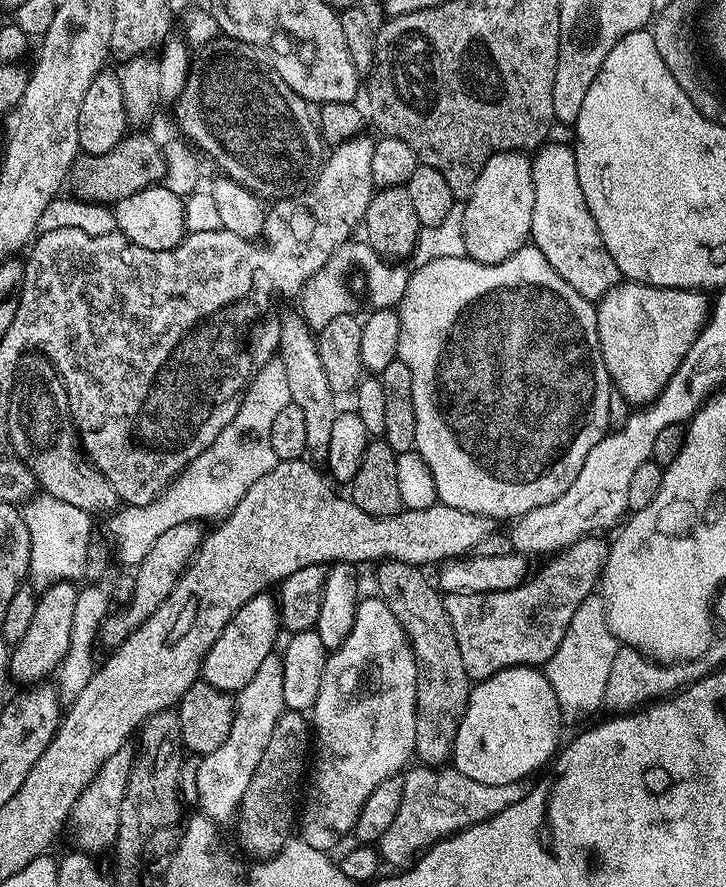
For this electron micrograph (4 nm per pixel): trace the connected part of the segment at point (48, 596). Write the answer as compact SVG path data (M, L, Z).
M60 580L51 584L37 595L34 606L34 619L26 634L10 652L10 676L14 681L22 680L24 684L42 682L61 667L70 646L70 628L73 625L74 606L78 600L77 585L71 580Z

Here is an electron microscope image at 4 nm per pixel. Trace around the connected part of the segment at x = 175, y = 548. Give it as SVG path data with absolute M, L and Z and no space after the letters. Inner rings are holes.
M188 523L172 526L170 530L166 530L166 534L162 534L158 538L154 546L146 553L146 558L134 568L136 577L136 585L132 600L123 605L119 609L120 613L109 615L106 621L100 627L99 639L108 643L108 646L115 646L124 641L132 631L138 626L142 626L142 622L146 622L146 618L150 618L150 614L154 614L154 610L158 610L158 606L162 606L162 602L166 602L166 598L170 594L170 590L174 590L174 586L178 582L178 578L184 573L185 568L192 562L193 556L196 555L197 548L200 547L202 539L201 525L199 523Z

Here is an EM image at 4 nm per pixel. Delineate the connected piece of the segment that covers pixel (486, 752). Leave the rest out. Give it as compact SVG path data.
M517 666L515 668L503 668L498 674L479 681L471 689L464 716L460 720L460 725L457 728L457 736L454 738L452 753L450 755L451 763L462 774L466 774L466 778L474 778L474 782L486 782L486 786L506 786L507 784L518 784L527 781L526 778L531 772L537 771L536 773L539 773L541 771L539 768L544 763L545 767L557 755L558 749L562 744L562 739L560 740L560 724L562 725L562 717L560 707L558 706L558 698L554 694L554 686L550 686L547 675L539 667Z

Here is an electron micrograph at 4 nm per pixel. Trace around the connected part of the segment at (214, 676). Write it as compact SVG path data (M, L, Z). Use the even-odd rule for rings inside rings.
M261 594L250 598L246 606L242 606L230 618L230 622L218 634L218 642L210 646L210 650L204 659L202 669L202 680L216 687L218 691L238 694L254 678L258 671L258 666L262 666L262 661L273 655L276 644L276 635L282 632L278 604L275 599L271 600L271 595Z

